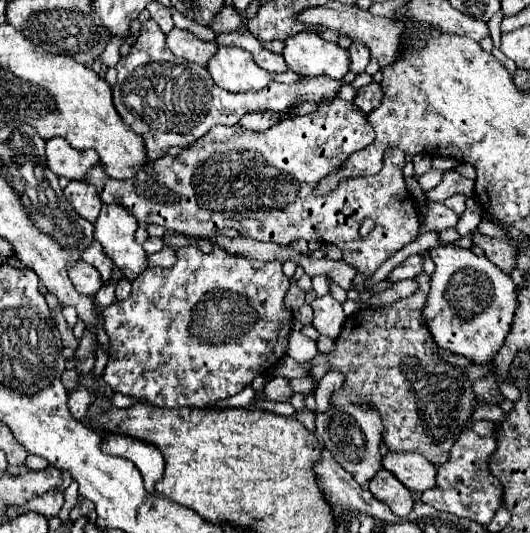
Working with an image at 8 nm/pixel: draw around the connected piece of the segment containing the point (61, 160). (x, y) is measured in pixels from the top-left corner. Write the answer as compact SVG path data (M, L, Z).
M50 138L46 142L46 162L56 176L82 180L82 176L86 176L86 172L98 164L98 154L78 152L64 138Z

